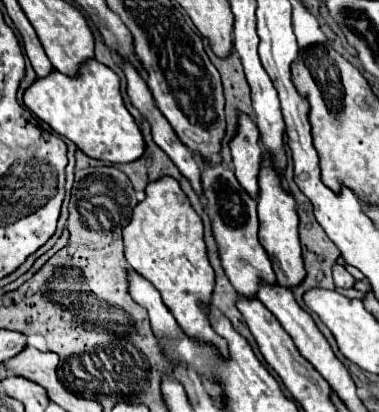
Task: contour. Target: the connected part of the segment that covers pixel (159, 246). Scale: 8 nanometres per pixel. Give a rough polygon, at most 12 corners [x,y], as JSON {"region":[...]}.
{"region":[[175,179],[147,183],[123,241],[181,329],[225,339],[203,221]]}

